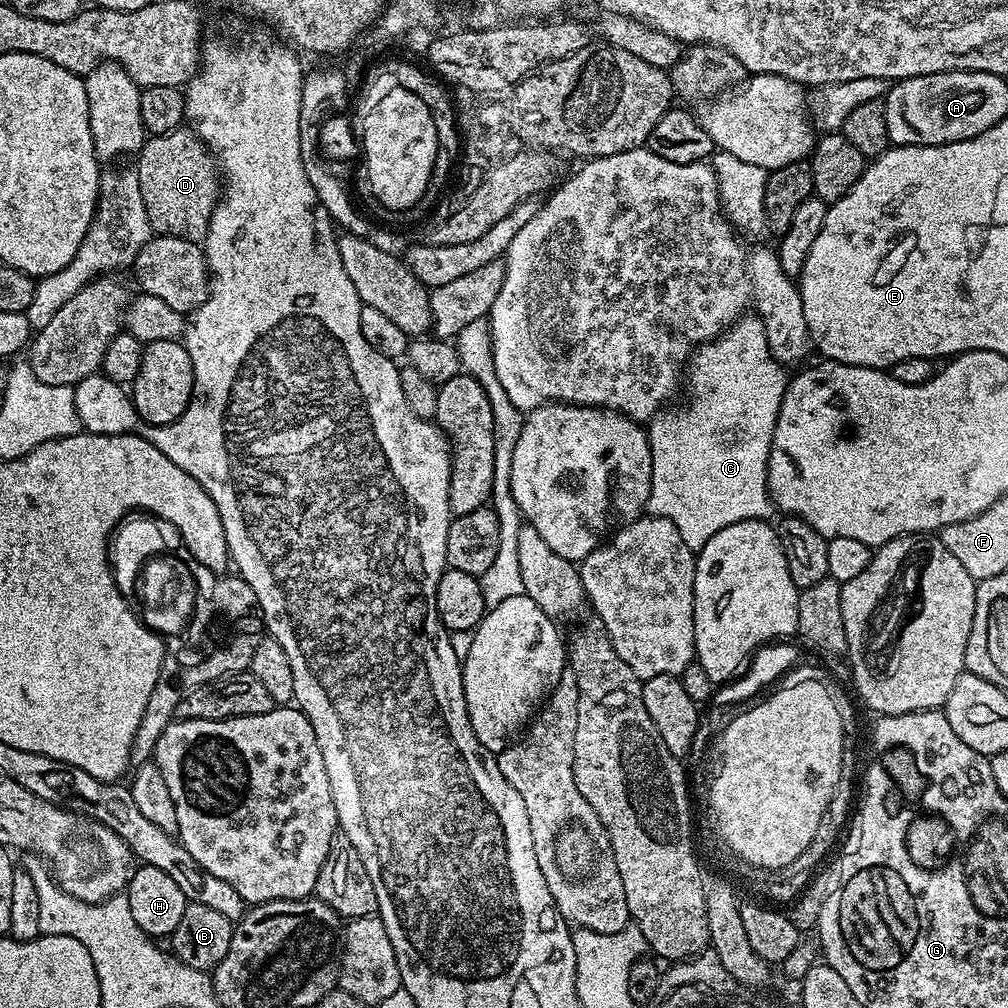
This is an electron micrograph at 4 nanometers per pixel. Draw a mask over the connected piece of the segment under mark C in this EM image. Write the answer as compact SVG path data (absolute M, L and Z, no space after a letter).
M745 314L727 332L721 332L715 340L701 344L692 353L686 365L686 388L688 384L692 395L688 405L661 410L647 421L652 451L647 511L674 522L688 548L700 549L718 530L726 530L726 526L734 526L734 522L768 520L774 512L774 501L768 490L768 459L774 426L790 379L789 373L784 372L787 372L785 365L772 359L764 323L755 314Z

